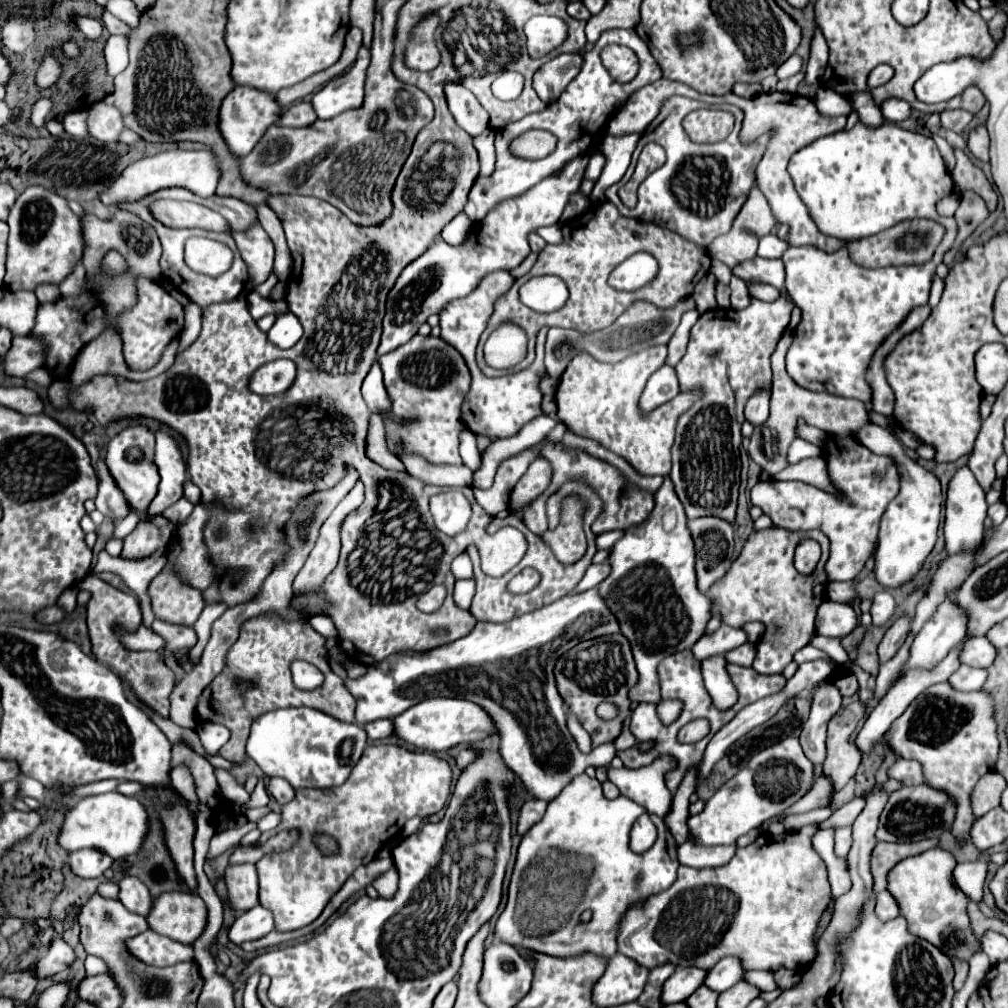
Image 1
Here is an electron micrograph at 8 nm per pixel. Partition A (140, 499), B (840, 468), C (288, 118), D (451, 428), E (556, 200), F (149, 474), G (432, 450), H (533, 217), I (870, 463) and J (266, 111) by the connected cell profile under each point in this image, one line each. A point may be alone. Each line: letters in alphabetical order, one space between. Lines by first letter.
A F
B I
C
D G
E H
J

